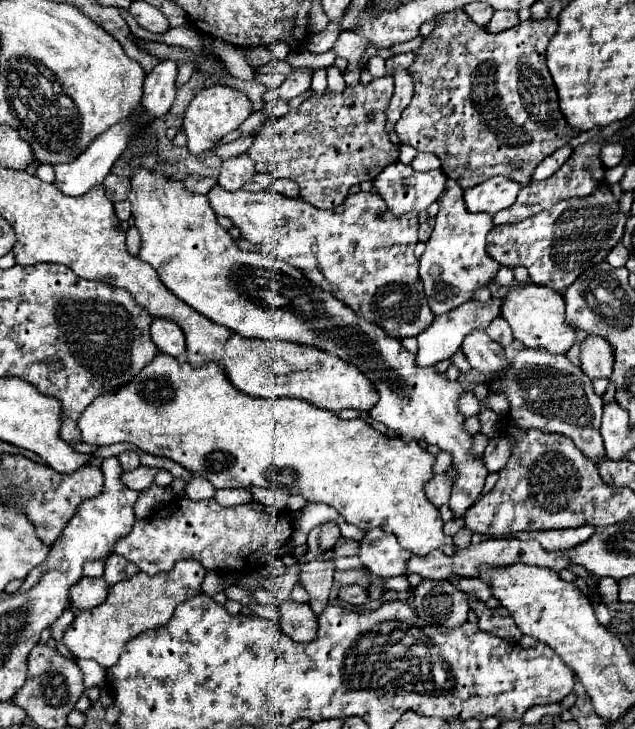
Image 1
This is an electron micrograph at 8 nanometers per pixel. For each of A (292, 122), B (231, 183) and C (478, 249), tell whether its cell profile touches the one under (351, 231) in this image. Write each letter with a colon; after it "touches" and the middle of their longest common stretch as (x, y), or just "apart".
A: touches (319, 207)
B: touches (227, 189)
C: touches (423, 289)

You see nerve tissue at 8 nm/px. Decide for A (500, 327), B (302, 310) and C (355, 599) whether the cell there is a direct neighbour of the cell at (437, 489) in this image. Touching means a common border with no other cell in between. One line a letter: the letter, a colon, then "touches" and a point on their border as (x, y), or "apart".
A: apart
B: touches (451, 486)
C: apart

